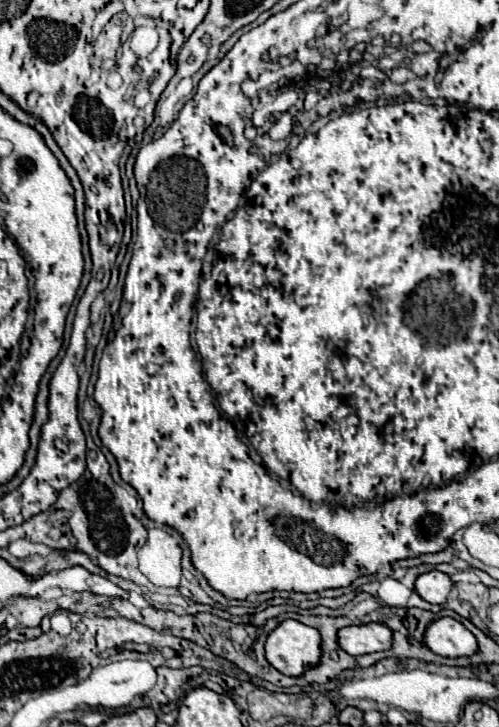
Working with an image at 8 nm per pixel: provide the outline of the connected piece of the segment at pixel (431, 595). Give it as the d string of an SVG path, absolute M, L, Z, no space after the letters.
M438 570L420 574L414 584L414 590L418 592L418 596L422 596L430 604L444 604L452 588L454 588L454 584L452 584L450 576L438 572Z

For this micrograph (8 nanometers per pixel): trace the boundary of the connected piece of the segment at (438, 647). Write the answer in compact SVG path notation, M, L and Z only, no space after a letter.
M438 618L426 628L426 648L440 656L458 658L476 652L476 638L454 618Z

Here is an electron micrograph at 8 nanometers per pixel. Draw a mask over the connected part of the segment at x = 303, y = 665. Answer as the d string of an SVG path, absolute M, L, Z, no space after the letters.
M280 622L266 638L266 660L286 676L300 676L320 658L320 634L298 622Z

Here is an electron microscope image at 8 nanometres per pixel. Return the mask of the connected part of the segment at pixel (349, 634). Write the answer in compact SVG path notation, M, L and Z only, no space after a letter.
M376 622L352 624L338 630L338 644L350 656L386 650L390 648L390 642L392 642L392 630Z

